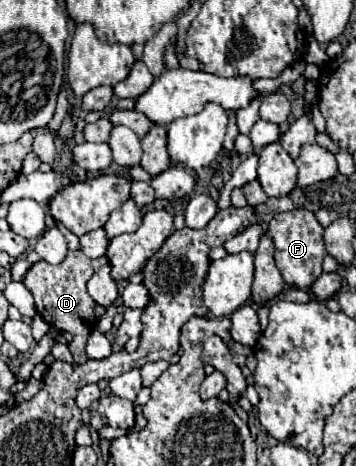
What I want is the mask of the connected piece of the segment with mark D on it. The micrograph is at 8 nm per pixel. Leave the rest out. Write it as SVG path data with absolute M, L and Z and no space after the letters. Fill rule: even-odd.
M69 251L67 257L59 265L49 265L47 261L39 261L31 265L29 273L25 275L23 283L25 287L33 293L35 297L35 309L37 313L57 331L61 333L71 333L73 339L69 343L69 349L74 359L74 363L81 365L88 360L85 353L87 337L91 335L93 327L97 325L95 317L95 301L87 293L87 281L89 277L101 267L101 263L107 263L105 257L101 259L89 259L81 251Z

